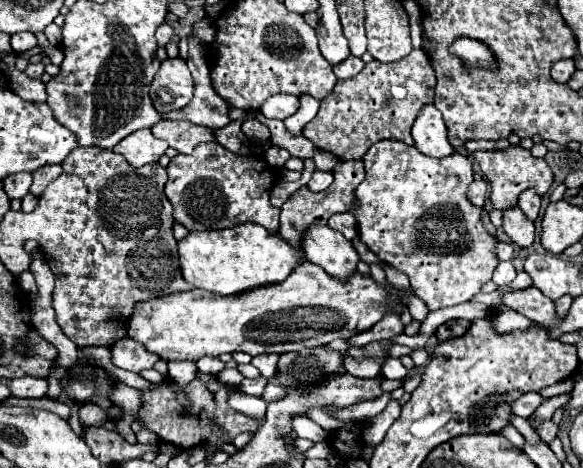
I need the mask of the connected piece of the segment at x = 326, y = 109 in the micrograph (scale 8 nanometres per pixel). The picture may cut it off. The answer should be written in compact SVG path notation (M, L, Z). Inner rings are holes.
M411 50L411 54L405 56L403 60L389 62L389 64L371 60L369 64L365 64L365 68L357 76L339 80L335 84L333 92L321 100L319 114L303 128L303 136L311 140L317 148L335 154L339 160L363 158L365 150L369 150L373 142L379 142L385 138L413 144L413 138L411 138L413 118L417 116L417 110L421 110L425 102L433 100L433 86L435 86L435 72L429 66L429 58L423 50Z

